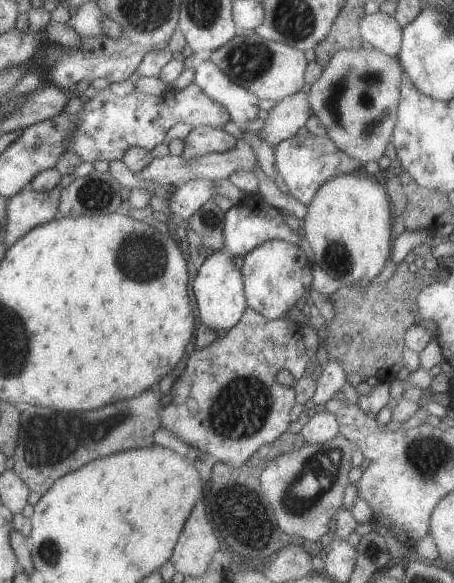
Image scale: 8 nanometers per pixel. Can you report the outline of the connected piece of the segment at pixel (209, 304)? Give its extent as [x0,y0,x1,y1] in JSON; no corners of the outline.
[190,250,247,332]

